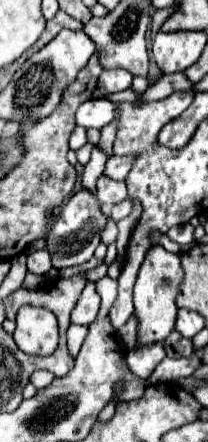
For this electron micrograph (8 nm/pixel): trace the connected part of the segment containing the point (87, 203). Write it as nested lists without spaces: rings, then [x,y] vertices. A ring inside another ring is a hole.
[[[78,190],[76,194],[70,196],[70,200],[60,208],[56,222],[48,234],[46,248],[52,254],[52,266],[54,268],[66,268],[66,266],[76,266],[84,264],[92,258],[96,246],[100,244],[100,230],[104,230],[108,224],[106,216],[100,210],[100,202],[96,194],[88,190]]]

